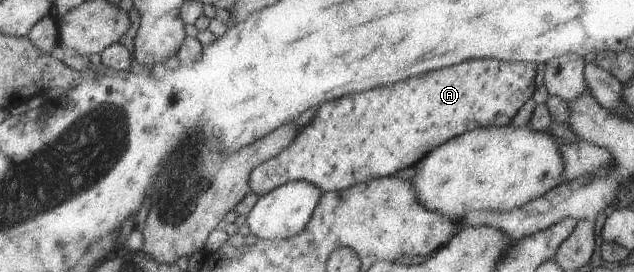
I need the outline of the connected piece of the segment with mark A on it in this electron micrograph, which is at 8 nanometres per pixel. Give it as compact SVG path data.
M469 60L445 70L427 72L397 84L327 102L319 106L313 120L301 129L293 144L254 170L250 184L252 190L260 197L291 181L314 183L324 193L346 189L413 167L425 154L433 152L453 136L483 127L511 125L513 117L536 91L537 65L534 62Z

